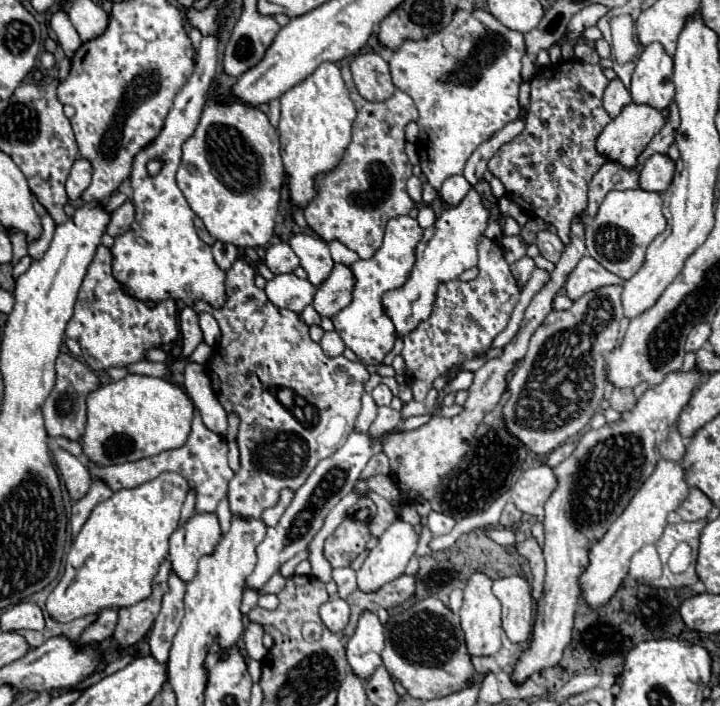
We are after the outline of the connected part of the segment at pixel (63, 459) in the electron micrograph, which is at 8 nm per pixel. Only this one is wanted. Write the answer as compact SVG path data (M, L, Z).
M55 449L53 457L55 457L55 463L61 471L61 477L67 485L71 499L81 499L89 491L89 485L91 485L91 477L89 477L87 467L65 449Z

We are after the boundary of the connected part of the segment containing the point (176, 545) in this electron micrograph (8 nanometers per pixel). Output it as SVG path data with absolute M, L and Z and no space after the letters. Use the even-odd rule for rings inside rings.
M195 513L187 523L181 523L169 541L169 561L173 571L191 581L197 575L197 561L213 553L221 539L221 527L215 513Z

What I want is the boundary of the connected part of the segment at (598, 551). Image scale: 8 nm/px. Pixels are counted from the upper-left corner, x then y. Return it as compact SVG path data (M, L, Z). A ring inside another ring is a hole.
M661 459L653 475L641 485L641 489L629 501L625 511L613 521L607 533L589 549L589 565L579 577L579 585L585 603L591 609L603 607L617 593L617 589L621 587L623 579L629 573L631 555L637 553L643 545L655 543L663 535L663 529L667 525L667 515L679 507L679 503L687 497L687 493L689 493L689 485L685 483L683 467L679 463Z

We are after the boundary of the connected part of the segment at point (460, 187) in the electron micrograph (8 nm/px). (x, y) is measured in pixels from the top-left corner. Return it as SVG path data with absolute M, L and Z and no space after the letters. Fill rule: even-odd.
M455 175L455 177L449 177L449 179L443 183L439 195L441 195L441 199L443 199L447 205L459 205L461 199L467 195L469 187L471 187L471 185L465 181L465 177Z

